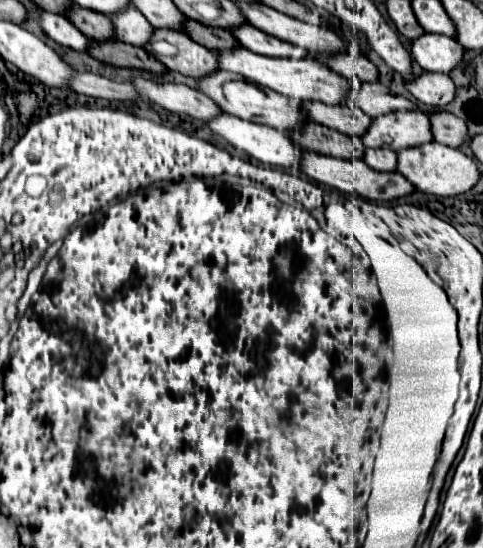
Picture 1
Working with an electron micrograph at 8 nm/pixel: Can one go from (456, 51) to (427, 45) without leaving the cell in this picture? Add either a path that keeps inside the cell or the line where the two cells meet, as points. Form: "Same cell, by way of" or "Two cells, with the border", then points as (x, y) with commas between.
Same cell, by way of (450, 58)

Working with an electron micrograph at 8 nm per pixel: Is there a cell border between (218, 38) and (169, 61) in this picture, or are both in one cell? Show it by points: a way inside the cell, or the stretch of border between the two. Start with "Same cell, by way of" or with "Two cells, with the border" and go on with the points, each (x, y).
Two cells, with the border (182, 30), (184, 34), (188, 35), (188, 38), (216, 52)

